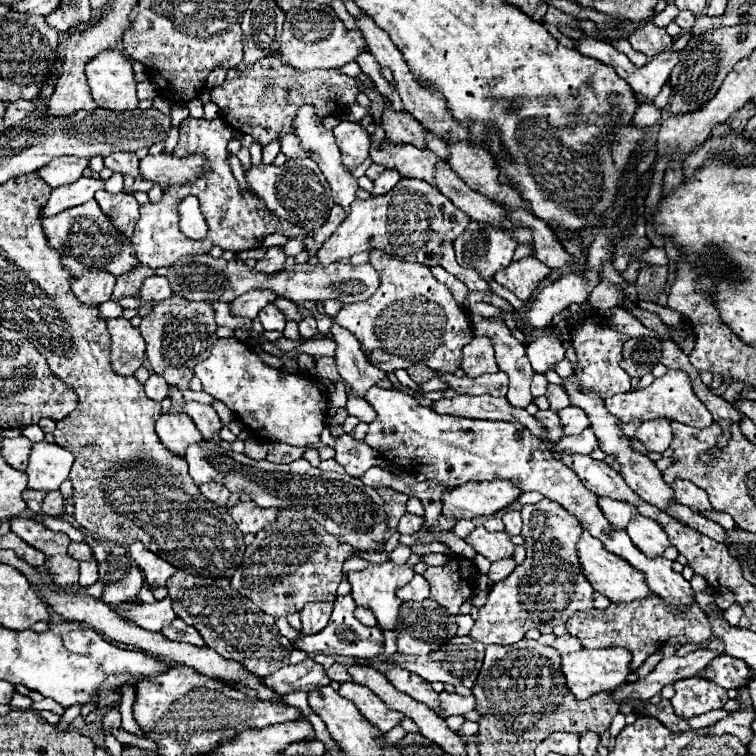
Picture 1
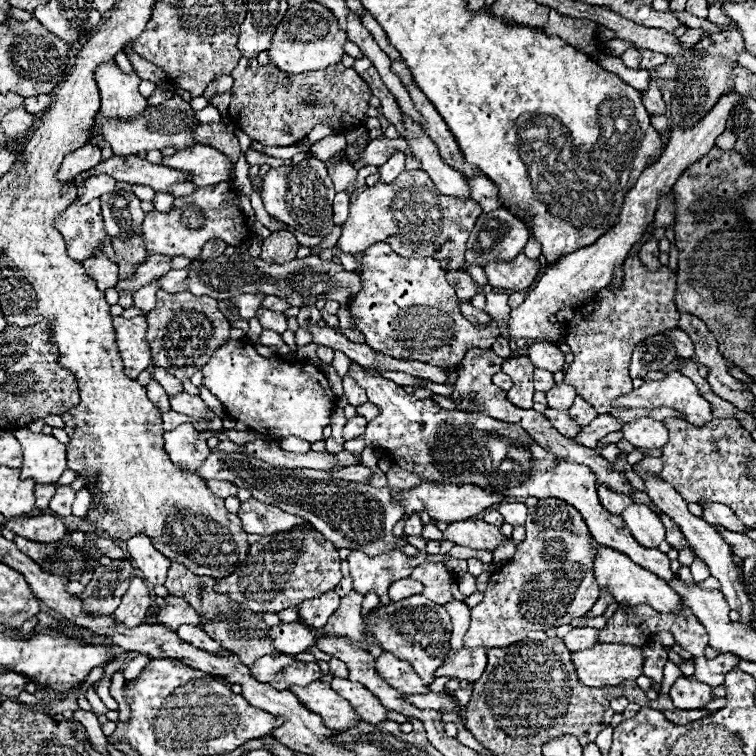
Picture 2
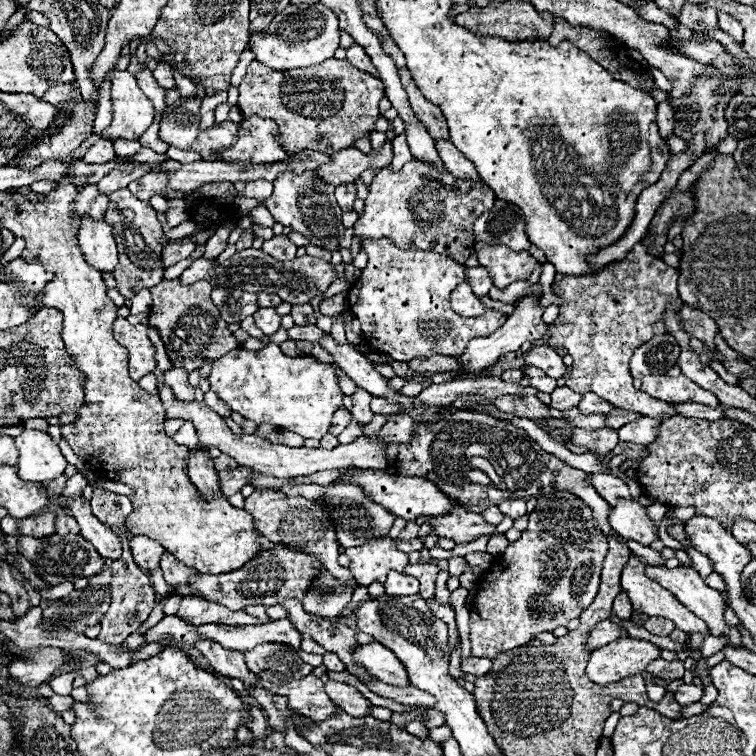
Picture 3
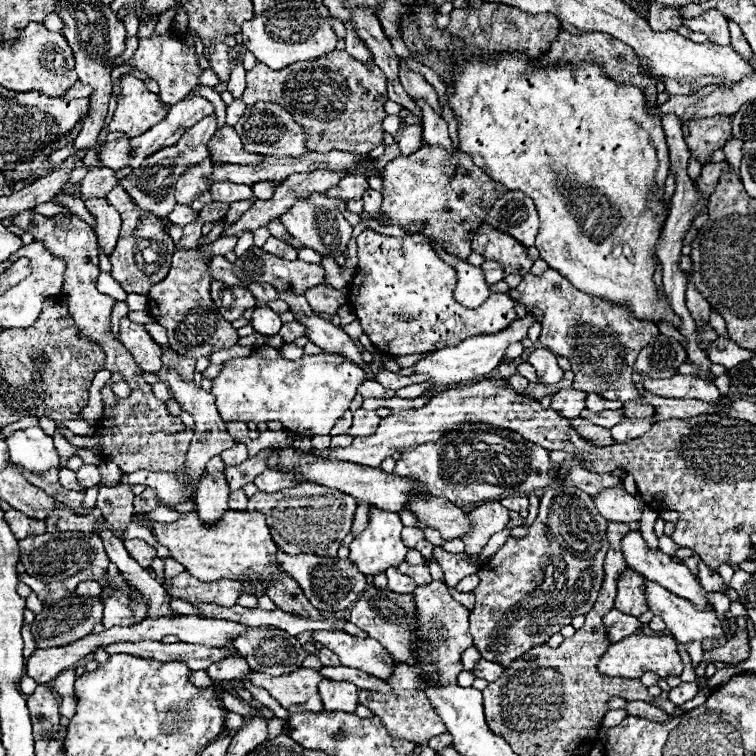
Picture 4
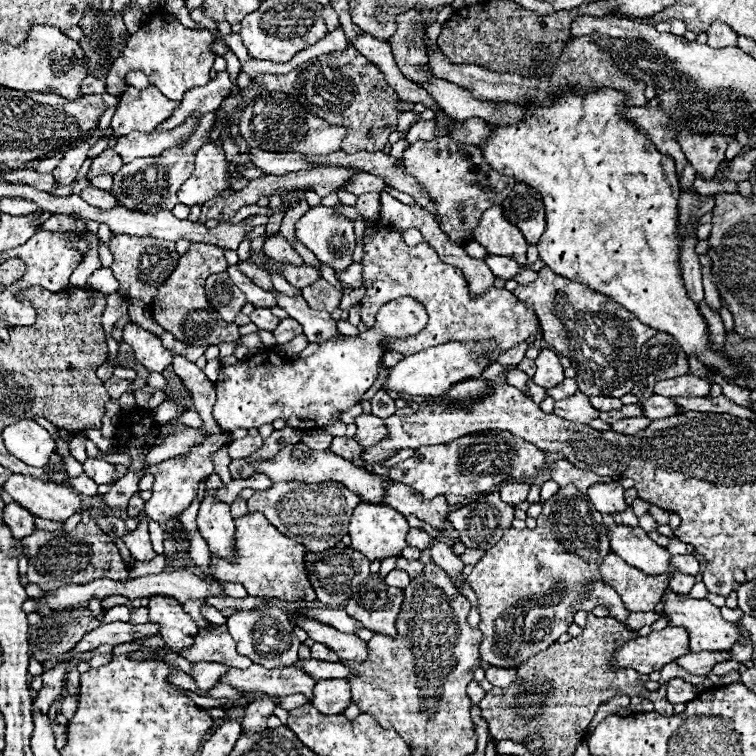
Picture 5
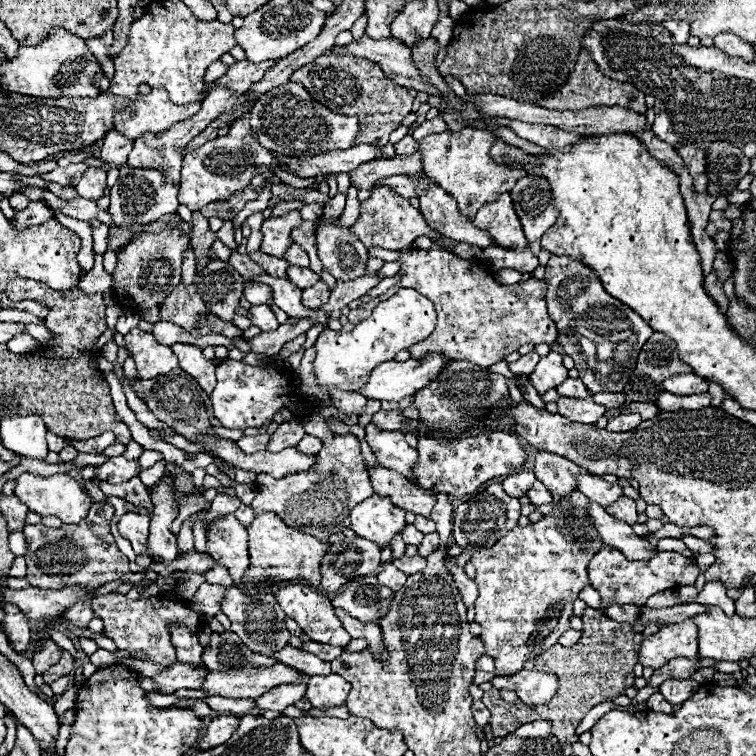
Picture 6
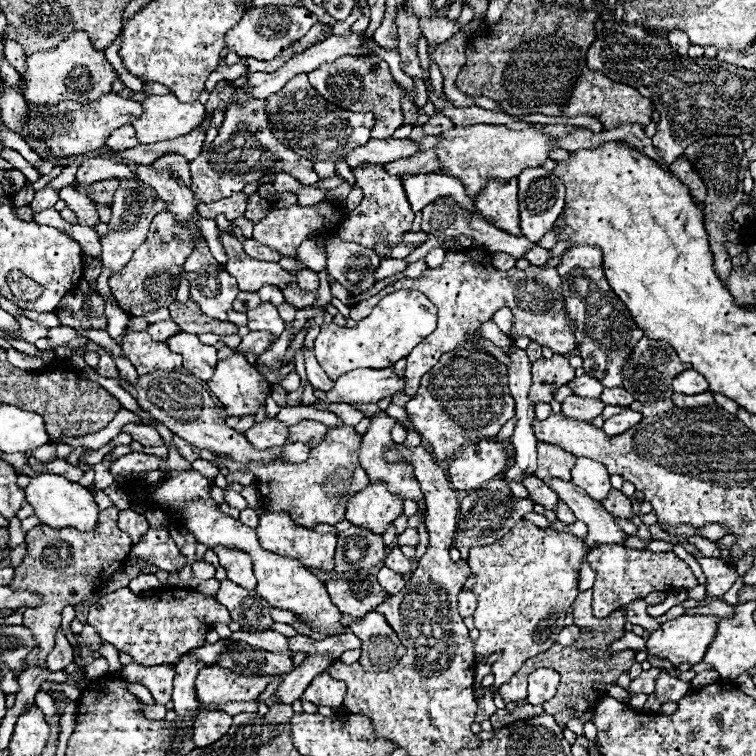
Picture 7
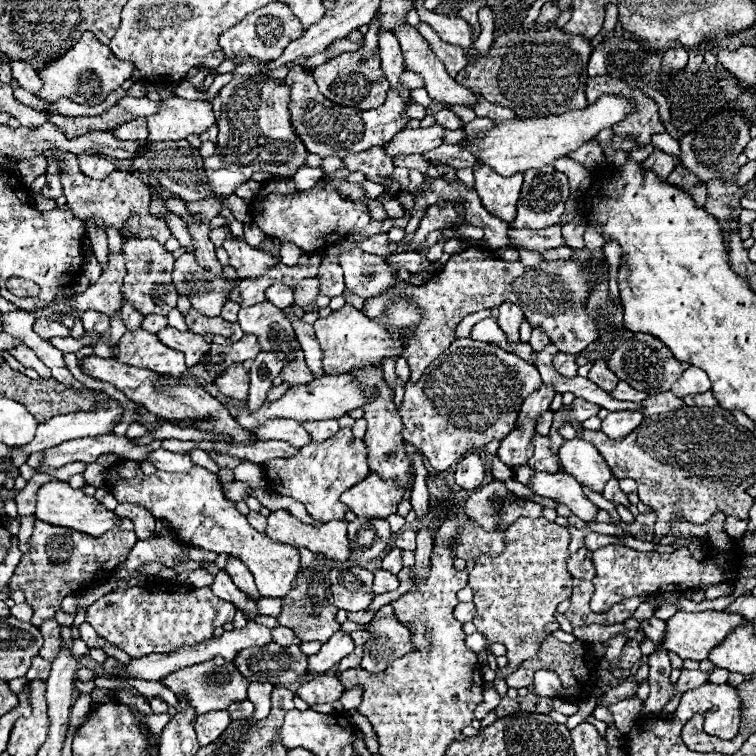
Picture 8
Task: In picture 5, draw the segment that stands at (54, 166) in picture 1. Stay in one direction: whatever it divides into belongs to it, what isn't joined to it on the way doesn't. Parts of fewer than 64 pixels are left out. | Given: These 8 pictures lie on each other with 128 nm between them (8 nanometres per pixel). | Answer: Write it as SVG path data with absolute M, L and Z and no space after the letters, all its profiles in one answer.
M190 116L184 120L178 128L172 128L170 132L130 132L128 136L118 138L114 150L122 156L124 164L130 164L136 158L148 158L148 156L160 156L160 152L180 146L190 138L190 132L194 132L200 116Z

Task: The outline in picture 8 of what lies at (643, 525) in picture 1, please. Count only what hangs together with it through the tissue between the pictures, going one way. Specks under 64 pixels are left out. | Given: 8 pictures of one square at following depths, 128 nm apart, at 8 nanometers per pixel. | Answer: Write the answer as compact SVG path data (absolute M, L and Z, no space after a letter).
M578 436L564 440L558 456L570 476L574 476L582 486L590 486L596 492L602 492L604 484L612 478L612 472L602 460L600 452Z

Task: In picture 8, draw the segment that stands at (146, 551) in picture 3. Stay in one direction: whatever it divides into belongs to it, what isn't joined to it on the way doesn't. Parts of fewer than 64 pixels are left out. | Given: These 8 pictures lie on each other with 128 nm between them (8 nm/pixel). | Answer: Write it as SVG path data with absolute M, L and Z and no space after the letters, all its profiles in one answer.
M118 504L118 508L114 512L120 518L128 518L134 522L134 532L136 532L138 540L146 540L152 536L156 518L144 506L140 506L140 504Z

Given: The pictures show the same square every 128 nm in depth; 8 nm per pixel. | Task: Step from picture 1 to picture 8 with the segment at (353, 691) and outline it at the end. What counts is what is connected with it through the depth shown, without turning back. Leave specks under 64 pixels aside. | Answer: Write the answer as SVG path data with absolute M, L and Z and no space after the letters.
M320 674L316 678L312 678L310 682L304 682L298 690L296 696L300 696L304 702L312 704L328 704L334 702L342 696L344 686L340 684L340 680L336 676L328 676L328 674Z

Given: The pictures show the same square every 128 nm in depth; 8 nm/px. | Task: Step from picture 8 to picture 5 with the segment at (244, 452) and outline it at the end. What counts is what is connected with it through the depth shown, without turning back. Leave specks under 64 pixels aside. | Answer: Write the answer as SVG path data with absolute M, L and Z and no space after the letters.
M324 430L322 432L306 432L302 442L308 446L308 448L314 448L314 450L328 450L330 448L330 440L332 436L326 434Z

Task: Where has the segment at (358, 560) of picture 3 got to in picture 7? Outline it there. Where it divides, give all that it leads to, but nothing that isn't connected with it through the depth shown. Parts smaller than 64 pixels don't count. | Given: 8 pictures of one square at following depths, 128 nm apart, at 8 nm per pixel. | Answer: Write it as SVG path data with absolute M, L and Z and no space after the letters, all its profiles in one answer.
M372 482L346 504L346 520L382 534L402 514L402 498L386 490L384 482Z

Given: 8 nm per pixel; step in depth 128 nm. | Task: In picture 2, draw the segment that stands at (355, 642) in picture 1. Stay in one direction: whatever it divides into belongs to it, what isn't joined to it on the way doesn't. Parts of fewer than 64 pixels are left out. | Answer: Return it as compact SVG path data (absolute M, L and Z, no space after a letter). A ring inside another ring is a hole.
M354 590L346 596L342 596L340 608L334 612L334 616L330 616L328 624L318 630L318 634L320 636L324 636L324 634L348 636L354 642L368 640L368 630L366 630L362 614L360 614L362 600L364 600L364 596ZM282 622L280 626L272 626L268 628L268 636L272 646L284 654L306 652L316 642L314 634L306 630L306 626L302 626L300 622L290 622L290 624Z

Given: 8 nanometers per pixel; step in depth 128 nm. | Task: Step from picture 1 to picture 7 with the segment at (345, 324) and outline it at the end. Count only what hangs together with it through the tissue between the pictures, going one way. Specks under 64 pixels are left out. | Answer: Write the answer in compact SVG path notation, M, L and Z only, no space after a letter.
M468 250L466 254L454 254L448 252L444 258L444 264L438 268L428 268L422 278L412 280L412 278L404 278L402 284L390 284L381 290L378 294L370 297L360 304L356 304L350 310L350 318L352 320L362 320L366 318L374 304L378 304L380 300L390 292L394 292L396 288L418 288L418 292L422 292L424 296L430 298L430 302L438 308L438 324L436 330L422 340L414 350L412 356L406 356L406 388L404 392L408 396L414 396L414 392L418 390L420 378L438 362L438 358L444 352L456 350L458 346L464 346L468 350L482 350L478 346L472 346L466 340L466 334L470 332L478 332L480 324L486 322L488 318L494 316L494 312L498 312L500 308L508 306L514 310L514 328L512 328L512 336L528 336L534 342L540 342L542 346L552 348L556 354L570 354L574 352L576 346L576 336L574 336L574 320L568 316L562 298L562 290L558 292L562 284L562 278L558 274L556 268L542 268L542 266L528 266L526 270L498 270L494 268L490 254L486 250Z

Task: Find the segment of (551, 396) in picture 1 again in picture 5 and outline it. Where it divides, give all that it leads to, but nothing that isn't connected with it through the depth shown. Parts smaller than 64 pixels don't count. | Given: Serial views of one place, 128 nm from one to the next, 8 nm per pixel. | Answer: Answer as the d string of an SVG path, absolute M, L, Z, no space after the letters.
M576 392L566 400L558 400L554 406L554 414L578 424L590 424L594 418L598 418L598 410L590 408L588 396L582 392Z

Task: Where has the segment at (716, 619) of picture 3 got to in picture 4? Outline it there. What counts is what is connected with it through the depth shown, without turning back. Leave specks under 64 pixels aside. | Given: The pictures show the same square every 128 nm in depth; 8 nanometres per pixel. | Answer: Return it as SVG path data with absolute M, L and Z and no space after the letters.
M636 530L636 532L628 532L628 534L622 538L620 548L622 548L622 554L624 554L624 560L626 560L628 568L636 570L636 572L642 574L646 580L656 582L656 584L660 584L662 588L666 588L668 592L674 592L676 596L690 600L690 602L696 604L700 610L708 604L706 598L704 598L706 592L702 590L698 578L696 578L684 564L674 562L672 556L668 556L668 554L664 554L664 552L660 552L660 550L650 550L650 548L646 546L646 542L644 542L644 538L642 538L642 534L640 534L638 530Z

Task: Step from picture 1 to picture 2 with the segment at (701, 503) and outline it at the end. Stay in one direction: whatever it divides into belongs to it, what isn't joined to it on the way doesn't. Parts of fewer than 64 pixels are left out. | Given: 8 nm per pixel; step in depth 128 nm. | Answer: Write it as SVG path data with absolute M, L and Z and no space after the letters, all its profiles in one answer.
M704 504L704 516L702 516L706 522L710 524L718 524L722 528L730 528L732 532L748 532L750 528L744 528L742 522L738 522L738 516L732 512L732 518L730 518L730 508L724 506L724 504Z

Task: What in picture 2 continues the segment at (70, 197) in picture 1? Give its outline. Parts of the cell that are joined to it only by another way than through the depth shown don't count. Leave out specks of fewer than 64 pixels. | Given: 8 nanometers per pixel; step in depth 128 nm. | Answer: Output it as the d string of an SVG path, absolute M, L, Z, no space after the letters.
M92 176L90 180L84 180L84 194L78 194L78 202L90 202L94 198L100 198L106 192L116 192L118 182L112 176Z

